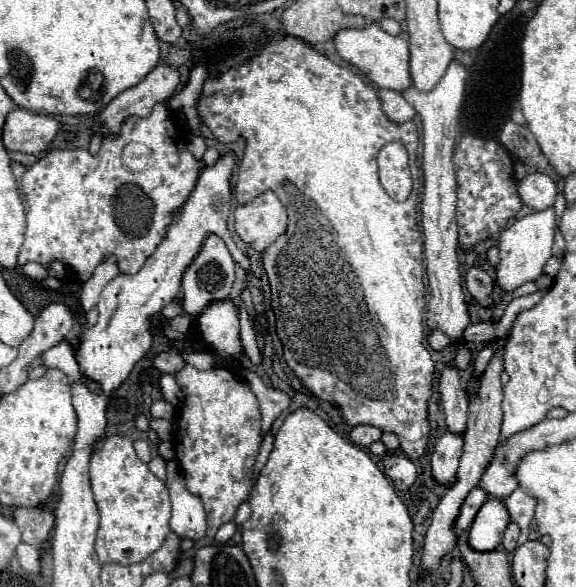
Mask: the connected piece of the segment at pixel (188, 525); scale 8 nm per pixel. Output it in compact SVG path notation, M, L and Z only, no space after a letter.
M169 459L165 461L165 465L167 465L165 485L169 489L171 507L173 507L171 529L183 539L199 541L205 537L205 529L207 529L207 517L203 511L203 503L197 495L187 491L177 459Z

